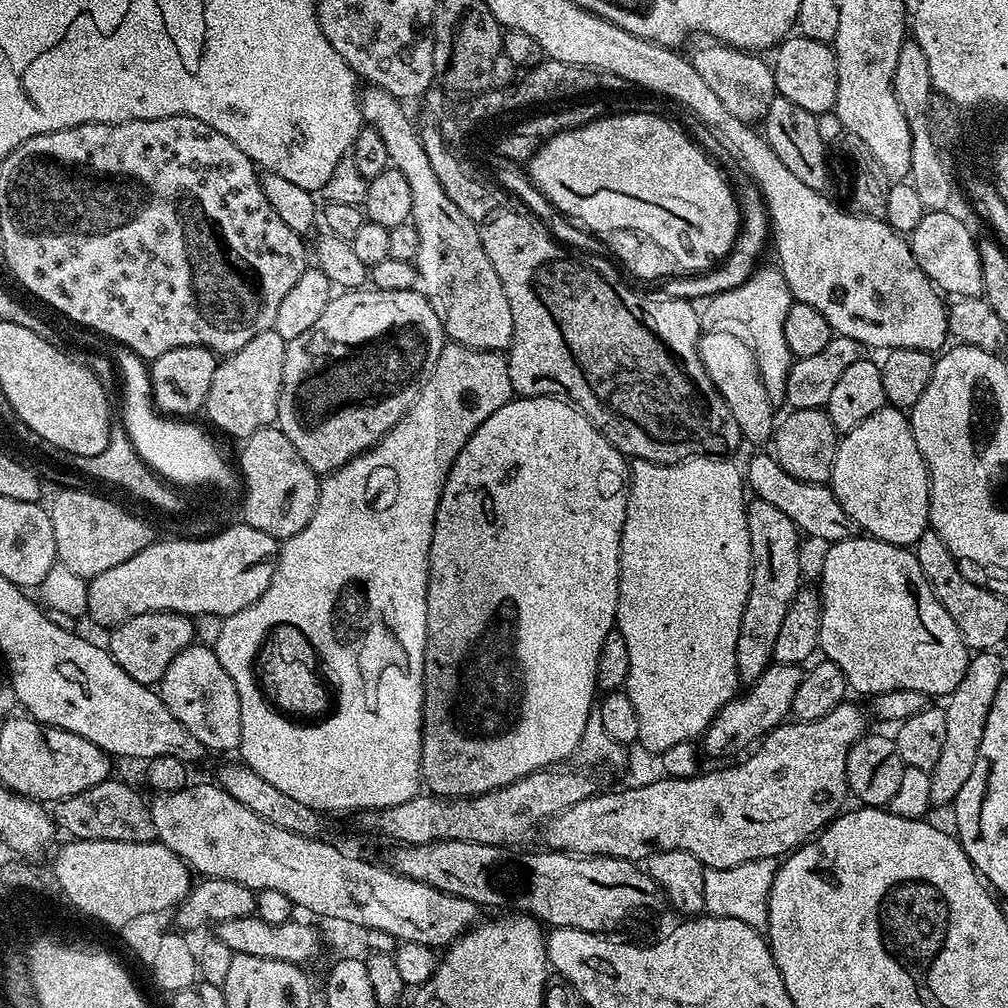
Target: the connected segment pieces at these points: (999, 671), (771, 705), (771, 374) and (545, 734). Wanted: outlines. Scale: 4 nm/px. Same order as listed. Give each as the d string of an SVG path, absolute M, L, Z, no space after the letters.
M992 650L977 651L968 661L966 674L962 674L962 682L958 682L955 690L946 697L943 705L946 714L946 738L942 742L938 766L934 766L930 774L930 798L933 805L951 805L958 790L966 786L966 778L970 778L970 773L974 770L974 762L982 746L982 734L986 730L986 718L990 714L990 706L994 706L994 694L998 694L998 686L1006 675L1006 668L996 654Z
M771 663L757 680L747 685L748 693L737 694L725 704L724 709L713 718L712 724L702 737L703 751L712 756L732 756L743 750L747 744L755 745L773 728L789 719L794 694L802 686L805 669L798 664Z
M757 267L752 277L742 286L734 290L726 290L722 294L711 297L707 301L708 309L703 309L702 316L709 325L720 330L733 332L736 336L744 337L744 341L752 348L754 358L758 362L758 370L769 396L783 397L786 390L786 378L792 369L794 357L786 346L786 314L788 307L794 302L792 291L779 267Z
M521 396L521 397L519 397L519 398L513 398L513 399L511 399L511 400L509 400L509 401L508 401L508 403L507 403L507 404L504 404L504 405L503 405L503 406L502 406L502 407L501 407L501 408L499 408L499 409L498 409L498 410L494 410L494 414L490 414L490 418L486 418L486 422L482 422L482 426L478 426L478 430L474 430L474 434L473 434L473 435L472 435L472 437L470 437L470 439L469 439L469 440L468 440L468 441L467 441L467 442L466 442L466 446L462 446L462 450L461 450L461 451L460 451L460 453L459 453L459 454L458 454L458 458L457 458L457 459L456 459L456 461L455 461L455 462L454 462L454 464L453 464L453 466L452 466L452 469L451 469L451 470L450 470L450 474L449 474L449 475L448 475L448 477L447 477L447 478L446 478L446 486L445 486L445 487L444 487L444 488L442 488L442 489L441 489L441 490L440 490L440 501L439 501L439 502L438 502L438 510L437 510L437 511L436 511L436 513L434 513L434 515L433 515L433 517L432 517L432 541L431 541L431 542L430 542L430 558L429 558L429 559L428 559L428 560L427 560L427 562L428 562L428 593L427 593L427 594L426 594L426 626L427 626L427 627L428 627L428 629L427 629L427 630L426 630L426 650L425 650L425 651L424 651L424 729L423 729L423 730L422 730L422 758L421 758L421 759L420 759L420 774L421 774L421 777L422 777L422 784L423 784L423 787L424 787L424 788L425 788L425 789L427 789L427 791L428 791L428 792L429 792L429 793L431 793L431 795L433 795L433 796L455 796L455 797L458 797L458 796L477 796L477 795L478 795L478 794L482 794L482 793L483 793L483 792L490 792L490 791L492 791L492 789L493 789L493 788L505 788L505 786L506 786L506 785L507 785L507 784L513 784L513 783L514 783L514 781L515 781L515 780L520 780L520 779L522 779L522 778L523 778L523 777L524 777L524 776L529 776L529 774L531 774L531 772L543 772L543 771L545 771L545 770L548 770L548 769L551 769L551 768L552 768L552 767L553 767L553 766L556 766L556 765L559 765L559 764L556 764L556 763L558 763L558 762L559 762L559 760L564 760L564 759L566 759L566 758L567 758L567 756L568 756L568 755L570 755L570 754L571 754L571 756L572 756L572 755L573 755L573 753L575 753L575 752L576 752L576 751L577 751L577 748L578 748L578 746L579 746L579 743L580 743L580 742L582 742L582 734L583 734L583 730L585 730L585 728L586 728L586 722L587 722L587 718L588 718L588 716L589 716L589 715L590 715L590 714L591 714L591 710L592 710L592 708L593 708L593 707L594 707L594 701L595 701L595 700L596 700L596 699L597 699L597 696L598 696L598 689L597 689L597 685L596 685L596 671L597 671L597 670L598 670L598 662L599 662L599 651L600 651L600 650L602 650L602 644L603 644L603 642L604 642L604 639L605 639L605 638L606 638L606 634L608 634L608 632L610 632L610 631L611 631L611 630L612 630L612 629L614 629L614 625L615 625L615 623L616 623L616 603L617 603L617 602L618 602L618 582L619 582L619 581L620 581L620 531L621 531L621 530L622 530L622 526L623 526L623 525L624 525L624 523L625 523L625 522L626 522L626 510L627 510L627 509L628 509L628 482L629 482L629 479L630 479L630 464L629 464L629 461L628 461L628 460L627 460L627 459L626 459L626 457L625 457L625 455L624 455L624 453L622 453L622 452L620 452L620 451L619 451L619 450L618 450L618 449L616 449L616 447L614 447L614 445L612 445L612 443L611 443L611 442L609 442L609 441L608 441L608 440L607 440L607 438L605 438L605 437L604 437L604 436L603 436L603 435L602 435L602 434L601 434L601 433L600 433L600 432L599 432L599 431L598 431L598 429L597 429L597 428L595 428L595 427L594 427L594 426L593 426L593 425L592 425L592 421L591 421L591 420L589 420L589 419L588 419L588 417L587 417L587 416L585 416L585 415L584 415L584 413L583 413L583 412L581 412L581 411L580 411L580 409L579 409L579 408L577 408L577 407L576 407L576 405L575 405L575 404L573 404L573 403L571 403L571 402L569 402L569 401L568 401L568 400L567 400L567 399L564 399L564 398L561 398L561 397L559 397L559 396Z

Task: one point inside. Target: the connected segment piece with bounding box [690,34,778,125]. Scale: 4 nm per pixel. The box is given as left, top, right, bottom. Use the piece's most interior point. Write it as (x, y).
(744, 82)

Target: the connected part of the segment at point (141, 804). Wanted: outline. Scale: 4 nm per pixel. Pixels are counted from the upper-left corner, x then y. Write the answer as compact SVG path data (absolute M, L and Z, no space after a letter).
M116 778L99 782L82 793L59 801L54 808L54 823L61 833L69 832L67 835L73 840L150 842L157 839L149 801L144 801L130 785Z

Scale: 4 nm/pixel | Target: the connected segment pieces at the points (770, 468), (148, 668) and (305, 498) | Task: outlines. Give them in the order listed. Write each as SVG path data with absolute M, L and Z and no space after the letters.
M764 450L757 456L752 456L748 460L748 472L746 468L746 484L751 495L757 500L770 502L770 506L775 506L794 522L805 537L813 536L816 540L824 540L825 545L837 544L843 540L851 540L857 535L858 529L850 514L842 510L842 502L833 494L831 487L827 483L811 484L802 482L786 470L776 461L775 455L764 453Z
M180 612L138 614L111 629L112 637L106 641L106 647L114 662L118 662L118 666L122 666L122 670L126 670L134 682L156 686L166 674L166 666L174 662L183 648L193 643L192 624L193 621Z
M269 426L258 430L254 435L247 437L243 444L240 464L238 460L238 472L242 477L242 496L244 492L243 523L277 538L298 534L311 522L314 510L320 503L320 480L317 472L310 470L310 466L302 462L302 454L294 450L294 442L290 442L290 438L286 438L286 434L282 434L279 427Z

